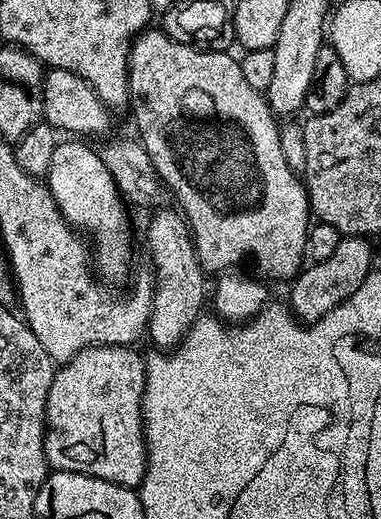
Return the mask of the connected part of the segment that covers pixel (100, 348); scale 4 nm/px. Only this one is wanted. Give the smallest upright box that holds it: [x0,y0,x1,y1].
[44,344,148,490]

